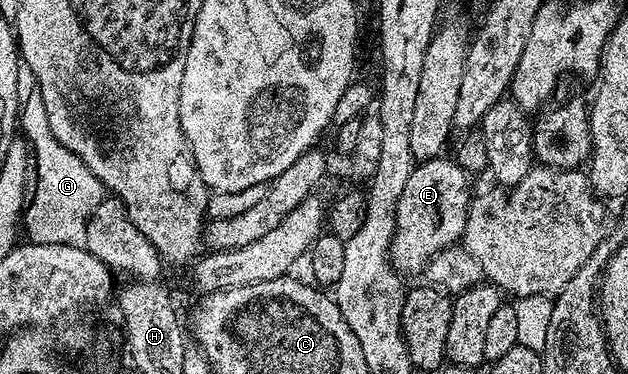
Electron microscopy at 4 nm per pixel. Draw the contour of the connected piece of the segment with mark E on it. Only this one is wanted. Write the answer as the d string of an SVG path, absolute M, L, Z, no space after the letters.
M442 155L414 164L411 179L399 195L399 207L395 211L395 235L389 248L389 260L402 275L419 274L437 253L456 245L465 236L465 224L469 214L470 174L457 166L456 160Z

